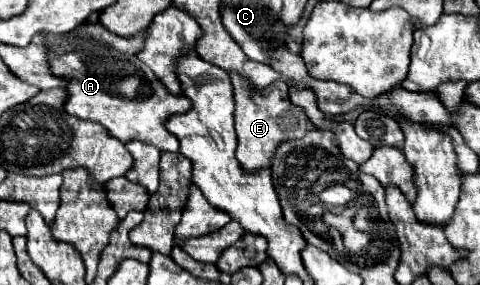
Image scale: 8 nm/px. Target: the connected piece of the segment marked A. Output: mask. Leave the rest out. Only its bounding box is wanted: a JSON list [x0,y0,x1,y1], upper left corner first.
[50,47,190,153]

